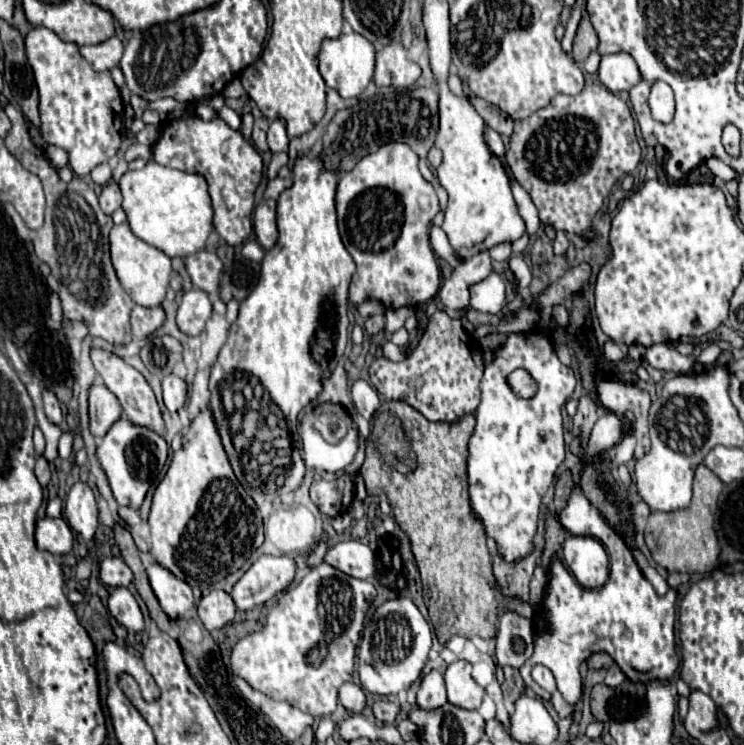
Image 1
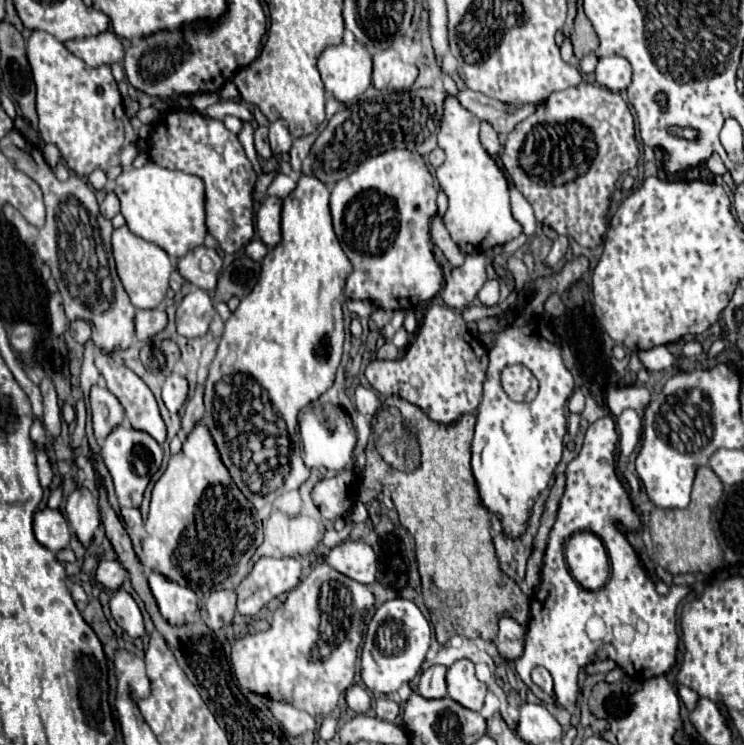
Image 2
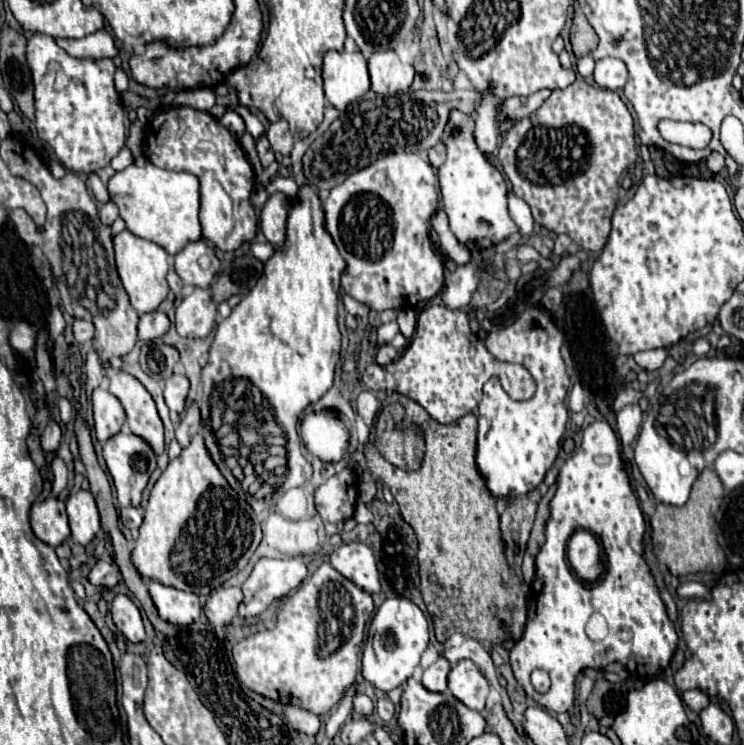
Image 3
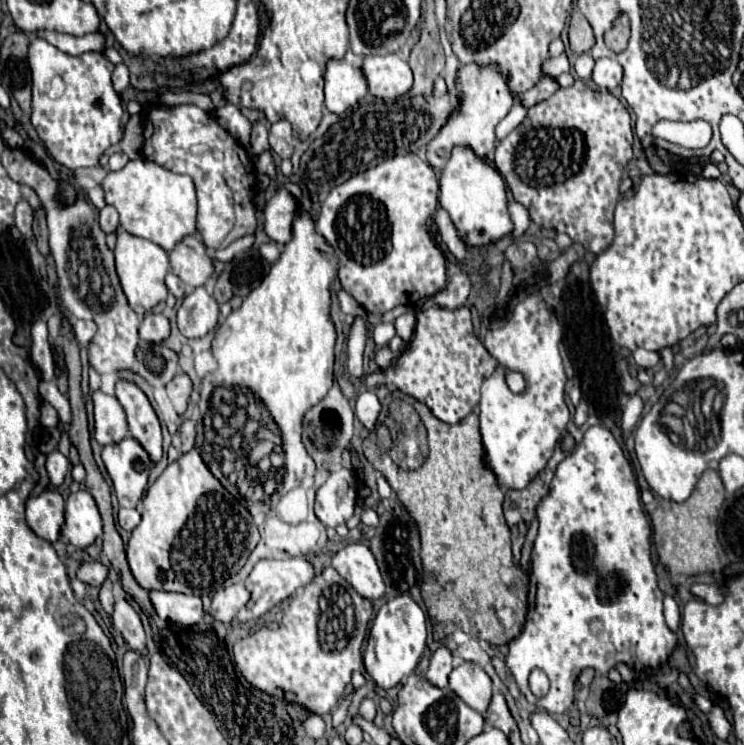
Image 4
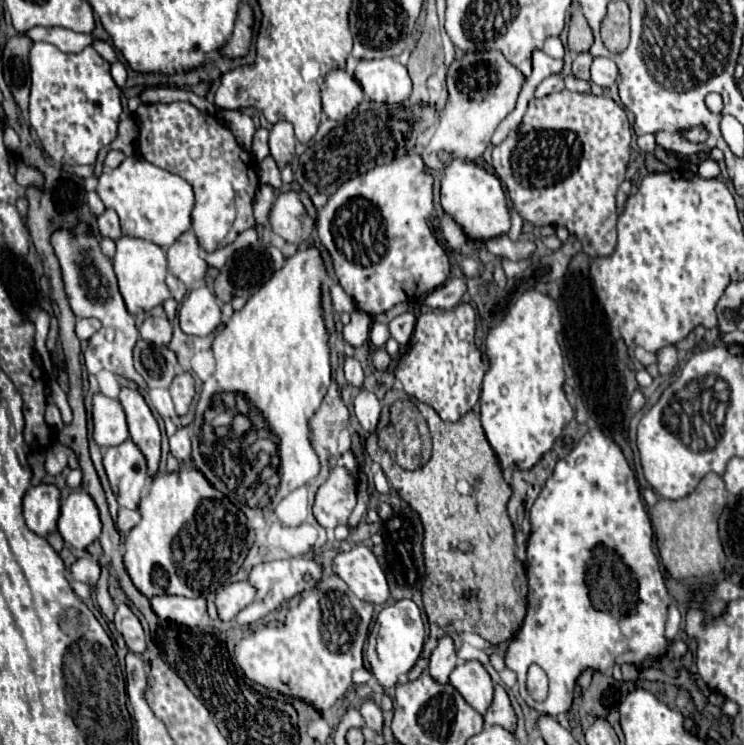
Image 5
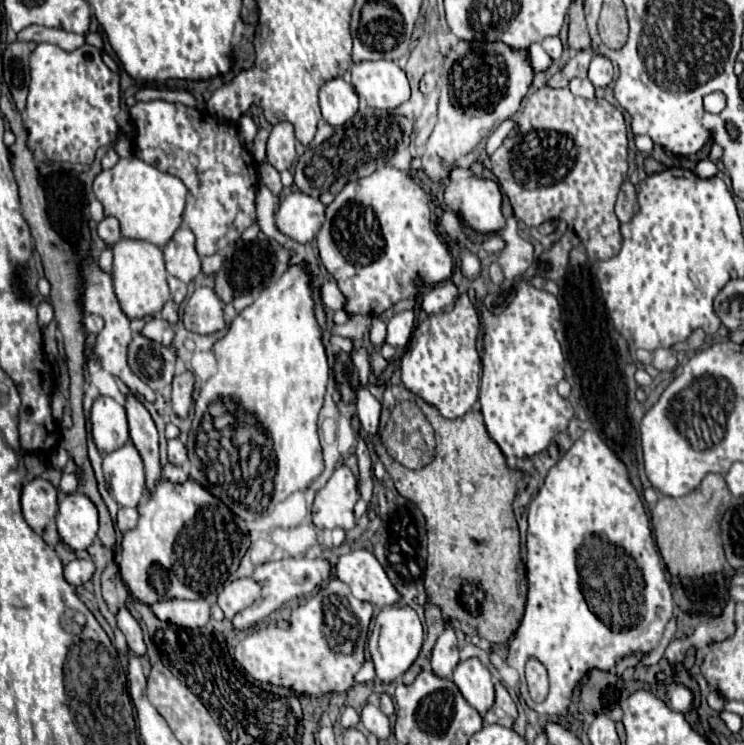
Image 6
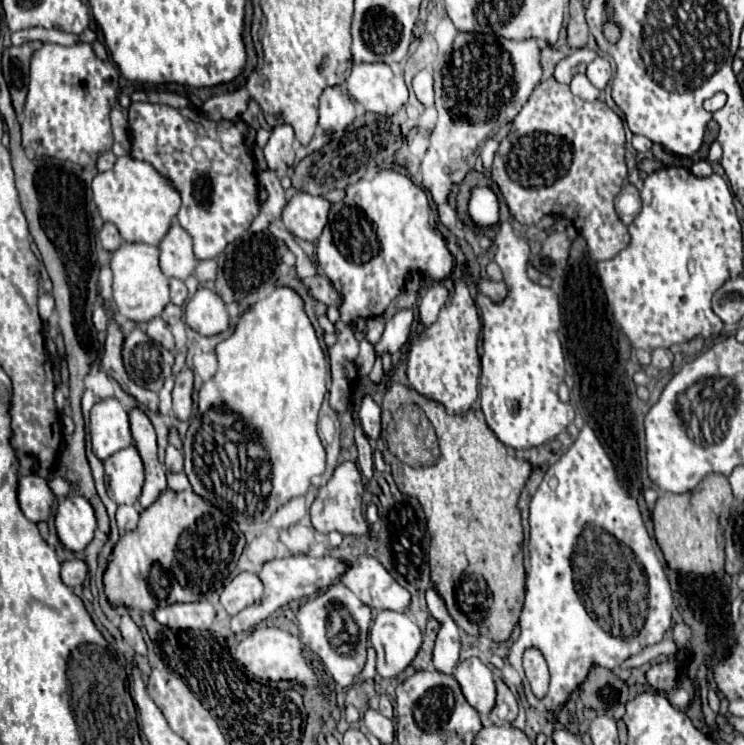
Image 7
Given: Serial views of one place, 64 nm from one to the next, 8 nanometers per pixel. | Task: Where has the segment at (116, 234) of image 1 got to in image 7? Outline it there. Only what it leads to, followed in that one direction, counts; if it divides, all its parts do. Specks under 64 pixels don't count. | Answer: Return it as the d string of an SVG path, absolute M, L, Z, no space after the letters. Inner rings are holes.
M124 242L112 254L110 270L114 274L114 284L112 284L114 304L116 304L116 312L120 316L126 316L128 320L132 320L136 324L146 324L148 320L162 314L162 310L170 302L170 294L168 294L170 282L158 266L158 246L140 244L140 242L136 242L136 244Z

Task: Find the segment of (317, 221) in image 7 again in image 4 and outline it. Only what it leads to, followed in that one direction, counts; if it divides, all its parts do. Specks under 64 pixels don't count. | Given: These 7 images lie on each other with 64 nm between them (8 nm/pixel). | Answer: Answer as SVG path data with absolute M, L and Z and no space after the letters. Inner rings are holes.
M278 190L266 204L264 210L264 228L272 240L278 244L286 244L292 240L292 220L296 218L296 212L300 212L298 200L288 190Z

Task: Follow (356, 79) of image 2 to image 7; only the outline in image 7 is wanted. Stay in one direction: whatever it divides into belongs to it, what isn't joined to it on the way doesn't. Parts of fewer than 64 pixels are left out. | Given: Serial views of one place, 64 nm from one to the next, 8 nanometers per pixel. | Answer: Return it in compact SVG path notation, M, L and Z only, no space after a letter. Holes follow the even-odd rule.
M342 86L326 88L322 92L320 110L318 110L318 126L324 130L326 136L348 128L354 116L356 116L354 100L344 92Z

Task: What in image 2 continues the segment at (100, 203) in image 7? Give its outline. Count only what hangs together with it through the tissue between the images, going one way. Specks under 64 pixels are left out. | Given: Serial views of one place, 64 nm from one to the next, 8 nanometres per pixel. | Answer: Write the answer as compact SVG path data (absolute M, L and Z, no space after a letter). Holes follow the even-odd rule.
M154 162L142 168L126 168L116 178L114 194L120 200L126 226L140 238L154 242L168 256L180 258L186 252L204 244L206 214L204 214L204 182L198 176L168 170Z

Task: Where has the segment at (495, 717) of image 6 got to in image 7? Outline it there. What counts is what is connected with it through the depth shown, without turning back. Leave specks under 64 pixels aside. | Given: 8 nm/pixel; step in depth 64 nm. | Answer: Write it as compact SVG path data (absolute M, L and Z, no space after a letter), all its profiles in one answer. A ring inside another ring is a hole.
M496 676L496 690L498 690L498 700L490 718L494 724L510 724L518 716L518 702L510 692L510 688L498 676Z

